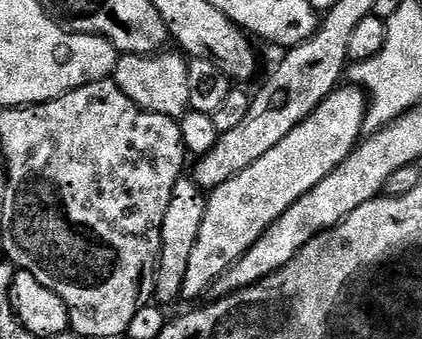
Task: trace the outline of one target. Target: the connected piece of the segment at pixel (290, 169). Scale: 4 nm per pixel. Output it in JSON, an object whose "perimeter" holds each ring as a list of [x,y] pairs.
{"perimeter":[[[342,85],[333,91],[325,101],[309,115],[301,125],[292,129],[276,149],[268,149],[260,161],[252,161],[244,173],[232,177],[222,186],[211,190],[205,207],[204,217],[200,223],[200,233],[196,237],[196,245],[192,245],[192,257],[188,261],[188,270],[184,272],[184,285],[181,298],[198,299],[205,291],[213,288],[214,281],[221,277],[256,241],[260,241],[267,229],[282,216],[291,205],[300,201],[304,193],[308,193],[328,173],[332,173],[341,163],[353,153],[364,135],[366,126],[366,108],[368,95],[363,88],[357,85]]]}

